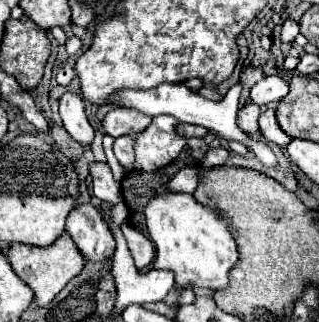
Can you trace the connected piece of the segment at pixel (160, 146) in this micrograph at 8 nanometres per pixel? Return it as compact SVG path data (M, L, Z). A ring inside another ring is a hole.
M159 115L145 131L135 135L135 169L161 169L181 153L187 141L177 135L177 123L171 115Z

